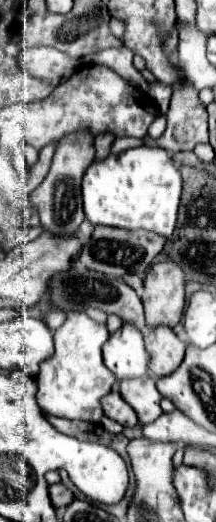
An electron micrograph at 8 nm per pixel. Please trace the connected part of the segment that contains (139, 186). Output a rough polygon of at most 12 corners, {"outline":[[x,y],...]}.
{"outline":[[131,148],[83,176],[91,224],[169,238],[181,174]]}

